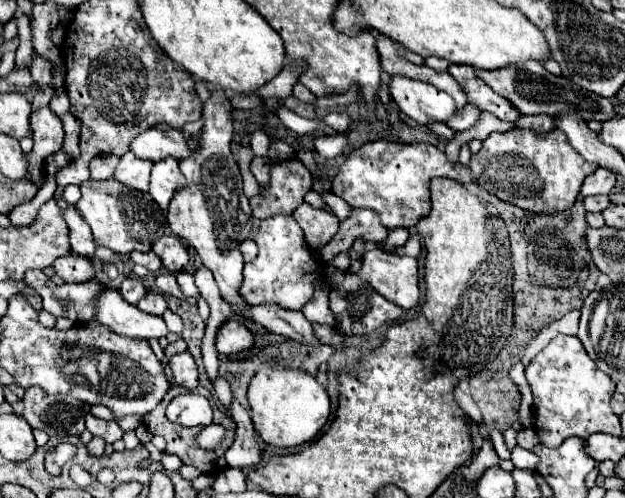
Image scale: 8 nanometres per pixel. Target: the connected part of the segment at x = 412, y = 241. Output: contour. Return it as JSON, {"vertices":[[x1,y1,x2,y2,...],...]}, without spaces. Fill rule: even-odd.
{"vertices":[[418,235,410,236,408,241,403,247,390,251,390,253,396,254,396,255,409,255,412,257,418,257,420,252,421,252,421,245,419,242]]}

